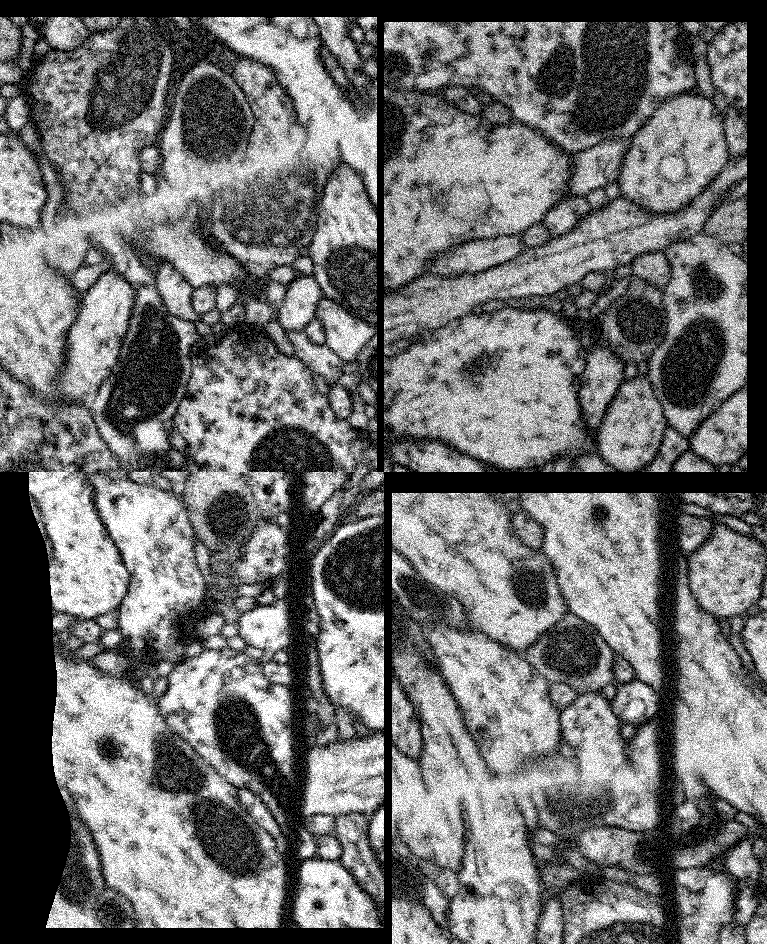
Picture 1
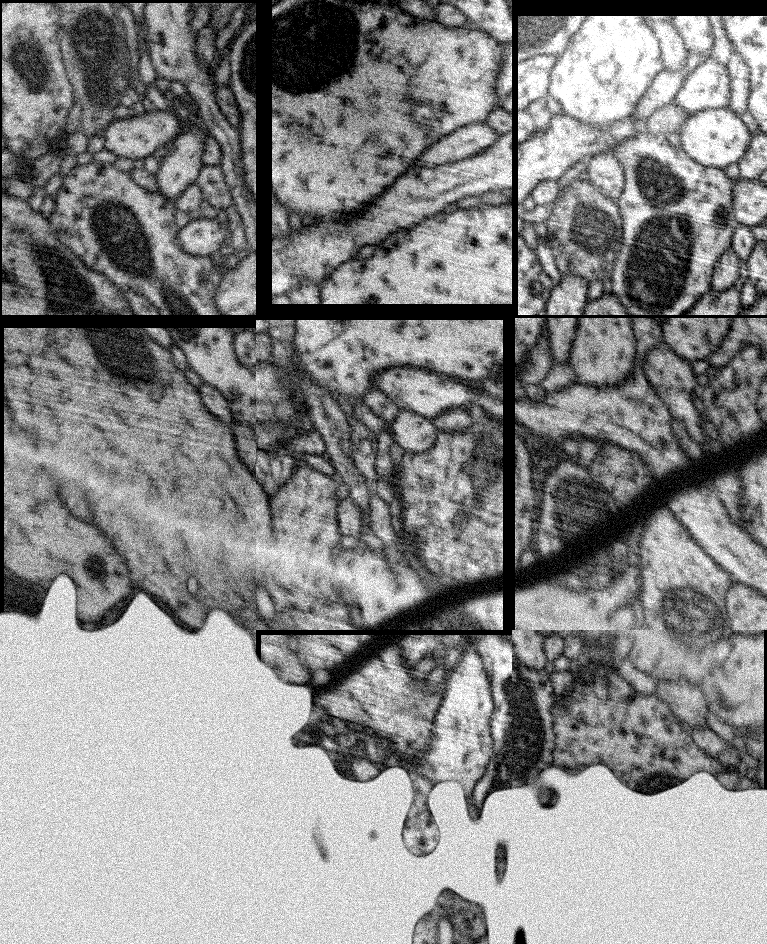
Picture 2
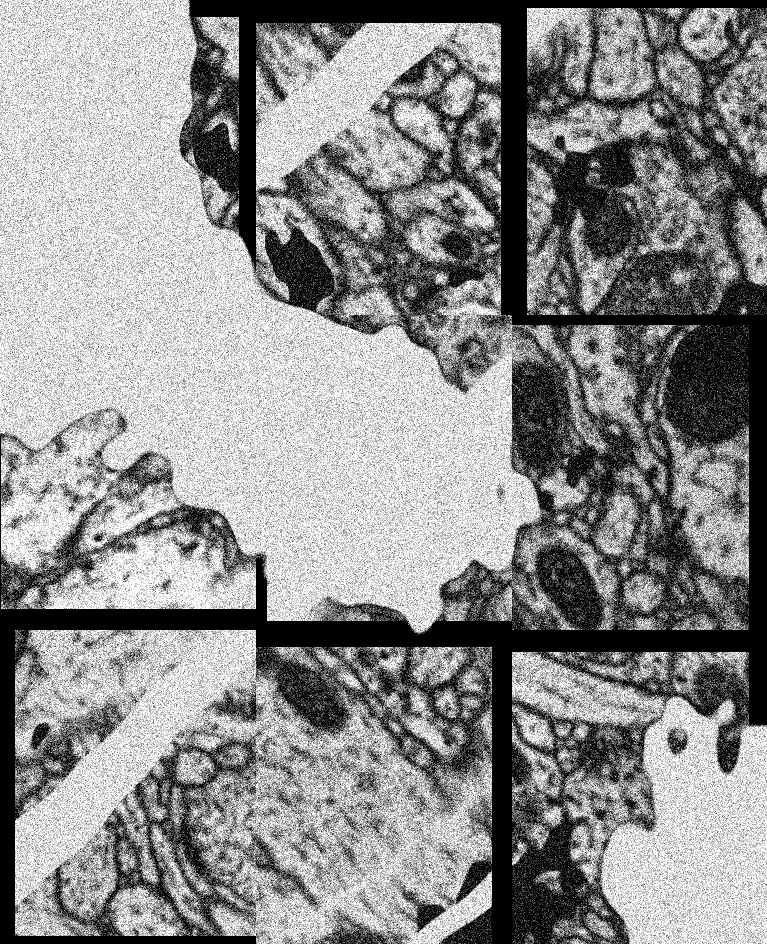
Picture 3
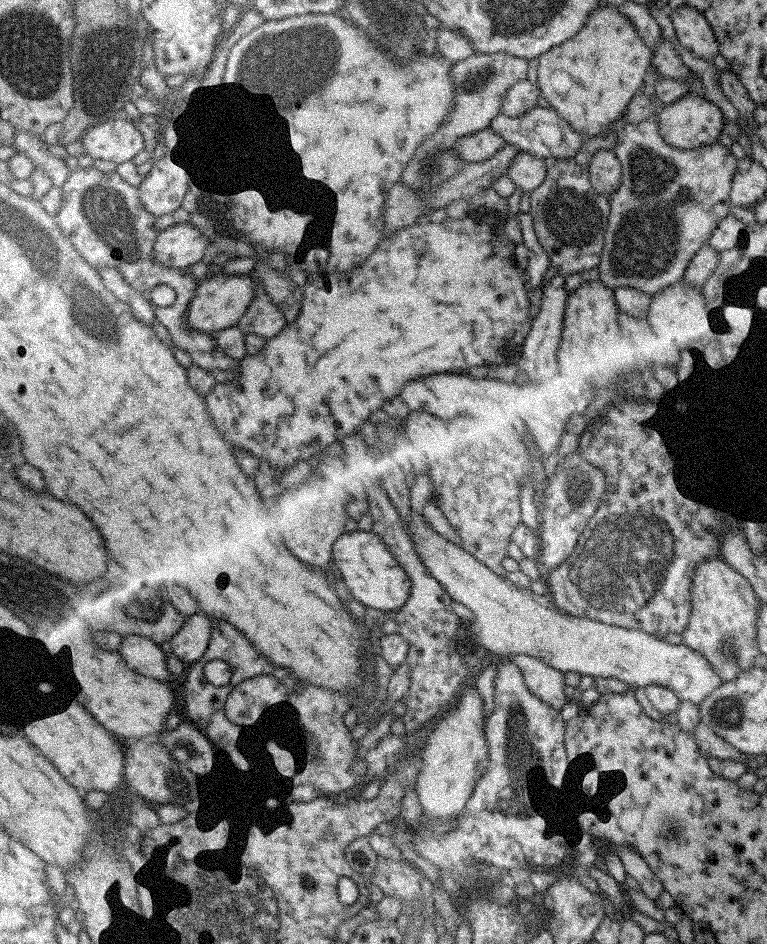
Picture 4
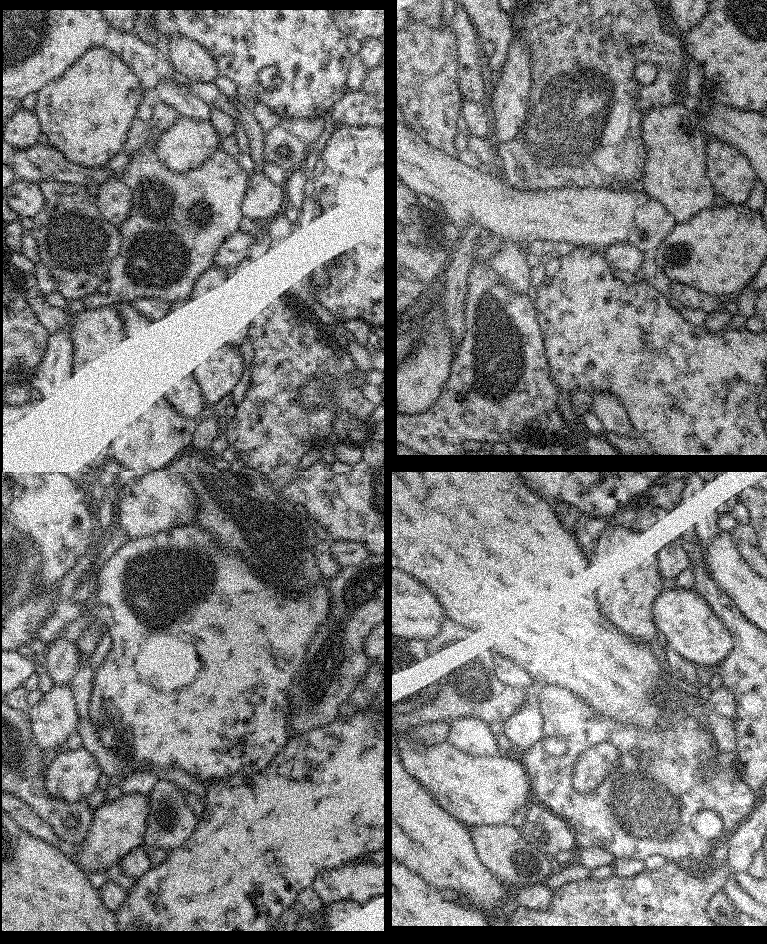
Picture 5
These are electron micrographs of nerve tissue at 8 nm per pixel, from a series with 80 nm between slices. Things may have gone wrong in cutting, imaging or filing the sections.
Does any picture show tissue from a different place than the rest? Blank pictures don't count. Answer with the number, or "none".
none

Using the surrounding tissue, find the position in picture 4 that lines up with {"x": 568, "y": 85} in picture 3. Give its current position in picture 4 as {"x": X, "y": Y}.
{"x": 537, "y": 358}

